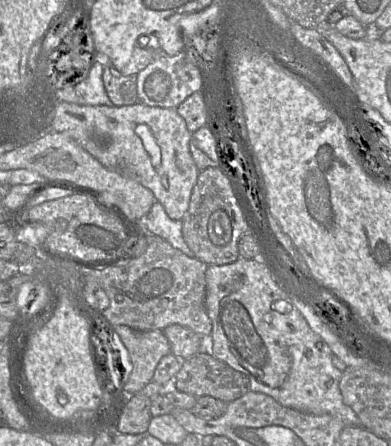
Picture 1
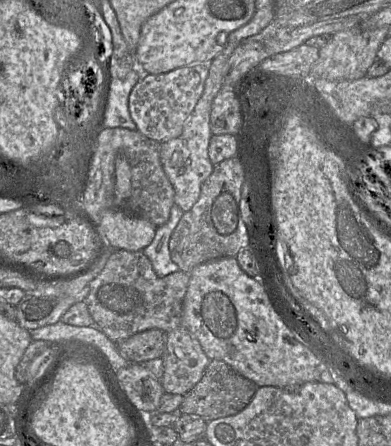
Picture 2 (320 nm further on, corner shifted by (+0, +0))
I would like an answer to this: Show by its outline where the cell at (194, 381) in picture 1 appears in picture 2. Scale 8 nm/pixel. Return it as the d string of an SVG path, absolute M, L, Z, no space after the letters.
M222 360L209 361L199 382L186 394L179 407L181 414L198 416L205 421L227 417L243 410L254 397L257 386L251 380L234 371Z

